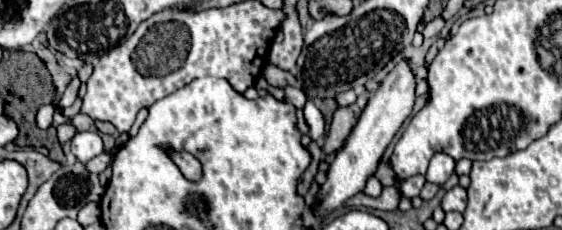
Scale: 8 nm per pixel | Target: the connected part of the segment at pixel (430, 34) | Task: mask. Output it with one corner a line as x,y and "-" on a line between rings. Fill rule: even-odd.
438,16
438,18
434,18
432,22
426,24
426,28
422,30
422,36
424,38
436,38
442,32
442,28
444,28
444,20

